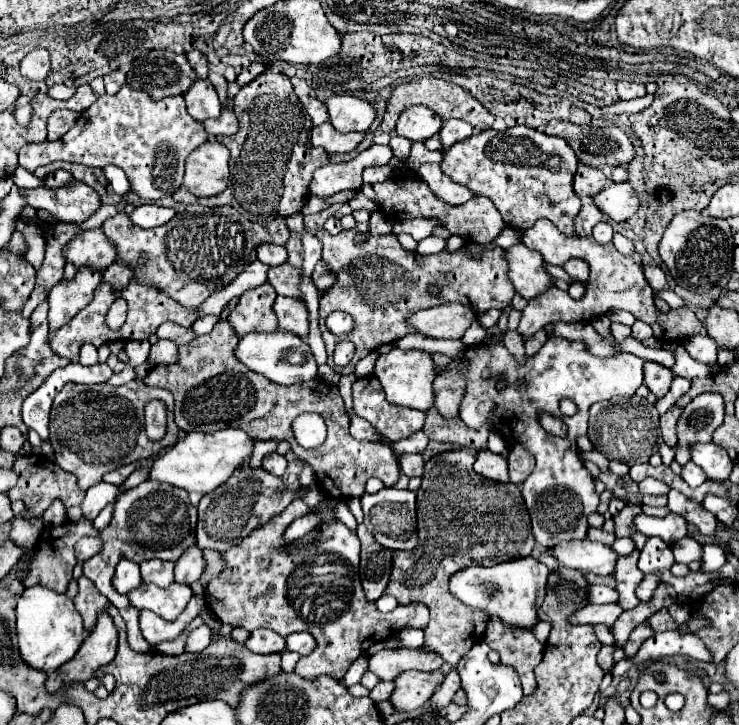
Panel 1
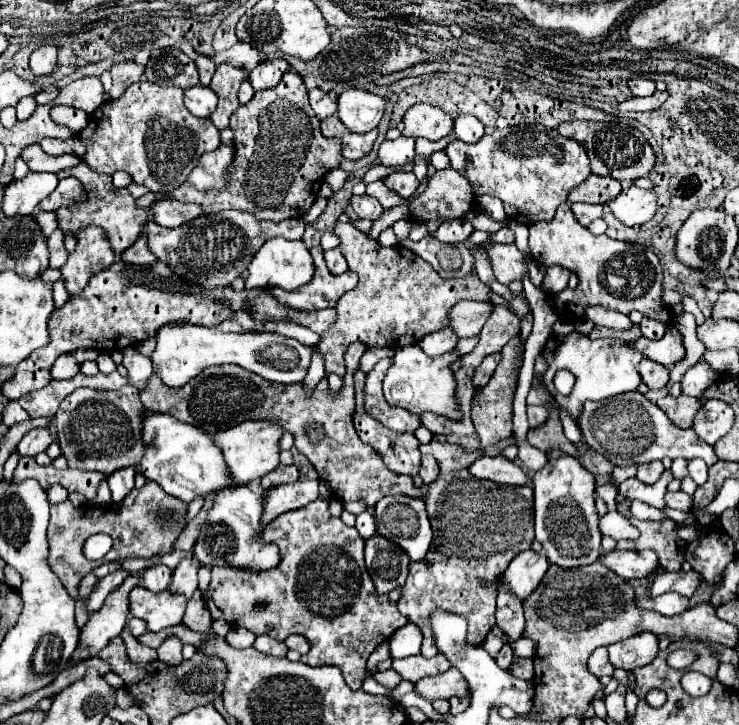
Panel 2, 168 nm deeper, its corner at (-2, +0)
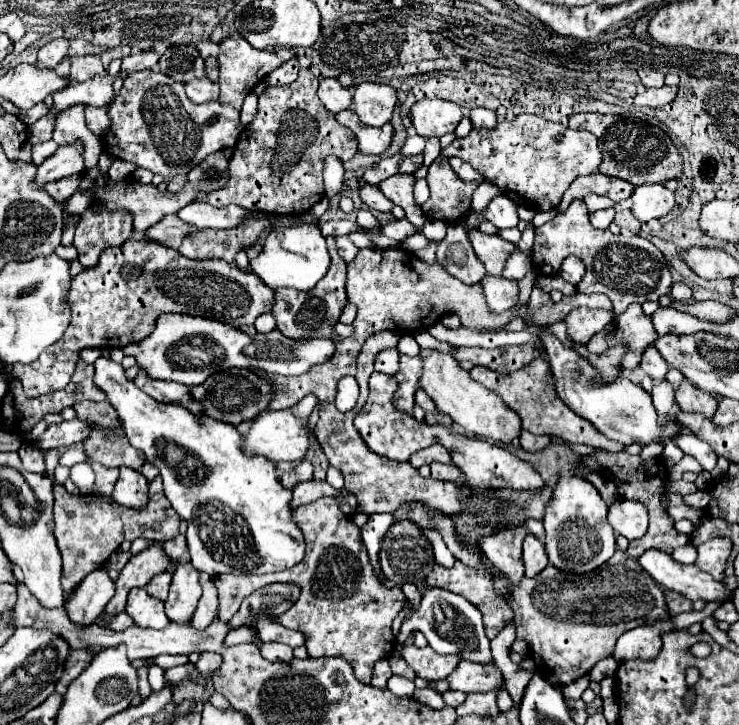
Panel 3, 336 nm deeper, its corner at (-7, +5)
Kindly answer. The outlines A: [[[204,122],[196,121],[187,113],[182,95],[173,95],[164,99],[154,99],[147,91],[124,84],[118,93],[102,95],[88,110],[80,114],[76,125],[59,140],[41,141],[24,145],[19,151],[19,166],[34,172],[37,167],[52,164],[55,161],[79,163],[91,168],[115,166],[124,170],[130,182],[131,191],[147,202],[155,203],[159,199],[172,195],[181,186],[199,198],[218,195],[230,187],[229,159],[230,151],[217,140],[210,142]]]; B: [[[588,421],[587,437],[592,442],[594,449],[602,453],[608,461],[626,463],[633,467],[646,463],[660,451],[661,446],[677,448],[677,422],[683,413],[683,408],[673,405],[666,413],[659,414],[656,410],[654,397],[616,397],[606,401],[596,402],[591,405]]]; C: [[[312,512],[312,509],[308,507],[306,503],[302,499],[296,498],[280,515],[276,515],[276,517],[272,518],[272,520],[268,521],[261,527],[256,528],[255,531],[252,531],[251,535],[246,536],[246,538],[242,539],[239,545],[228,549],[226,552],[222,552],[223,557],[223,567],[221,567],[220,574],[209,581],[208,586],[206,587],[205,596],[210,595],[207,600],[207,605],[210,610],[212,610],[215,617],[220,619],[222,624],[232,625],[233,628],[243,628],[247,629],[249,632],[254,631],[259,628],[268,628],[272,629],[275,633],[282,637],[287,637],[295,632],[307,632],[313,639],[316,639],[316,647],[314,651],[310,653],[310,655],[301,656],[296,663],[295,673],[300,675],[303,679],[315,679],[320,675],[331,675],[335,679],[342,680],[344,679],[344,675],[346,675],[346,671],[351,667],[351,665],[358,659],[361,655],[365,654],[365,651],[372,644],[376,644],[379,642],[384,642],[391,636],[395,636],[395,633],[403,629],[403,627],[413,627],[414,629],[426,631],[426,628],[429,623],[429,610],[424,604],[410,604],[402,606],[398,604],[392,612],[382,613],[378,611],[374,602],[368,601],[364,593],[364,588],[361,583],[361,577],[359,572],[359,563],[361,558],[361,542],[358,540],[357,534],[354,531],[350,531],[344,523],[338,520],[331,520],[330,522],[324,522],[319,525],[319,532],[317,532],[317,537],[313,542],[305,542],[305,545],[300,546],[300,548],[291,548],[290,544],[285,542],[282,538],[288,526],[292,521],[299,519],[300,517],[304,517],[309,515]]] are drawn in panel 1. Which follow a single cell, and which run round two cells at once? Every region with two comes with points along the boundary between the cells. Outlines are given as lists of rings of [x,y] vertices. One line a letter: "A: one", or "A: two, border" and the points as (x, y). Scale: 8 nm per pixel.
A: two, border (208, 141), (206, 140), (200, 144), (186, 158), (182, 177), (183, 185)
B: two, border (659, 414), (658, 425), (664, 444)
C: one

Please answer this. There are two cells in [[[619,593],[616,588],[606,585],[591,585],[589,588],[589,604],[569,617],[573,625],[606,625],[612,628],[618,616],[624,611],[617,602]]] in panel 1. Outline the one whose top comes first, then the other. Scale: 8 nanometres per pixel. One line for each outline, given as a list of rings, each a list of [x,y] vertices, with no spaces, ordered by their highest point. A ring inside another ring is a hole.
[[[594,584],[589,588],[589,604],[613,604],[617,601],[619,601],[619,593],[612,586]]]
[[[618,602],[613,604],[588,604],[569,617],[573,625],[606,625],[612,628],[618,616],[624,611]]]

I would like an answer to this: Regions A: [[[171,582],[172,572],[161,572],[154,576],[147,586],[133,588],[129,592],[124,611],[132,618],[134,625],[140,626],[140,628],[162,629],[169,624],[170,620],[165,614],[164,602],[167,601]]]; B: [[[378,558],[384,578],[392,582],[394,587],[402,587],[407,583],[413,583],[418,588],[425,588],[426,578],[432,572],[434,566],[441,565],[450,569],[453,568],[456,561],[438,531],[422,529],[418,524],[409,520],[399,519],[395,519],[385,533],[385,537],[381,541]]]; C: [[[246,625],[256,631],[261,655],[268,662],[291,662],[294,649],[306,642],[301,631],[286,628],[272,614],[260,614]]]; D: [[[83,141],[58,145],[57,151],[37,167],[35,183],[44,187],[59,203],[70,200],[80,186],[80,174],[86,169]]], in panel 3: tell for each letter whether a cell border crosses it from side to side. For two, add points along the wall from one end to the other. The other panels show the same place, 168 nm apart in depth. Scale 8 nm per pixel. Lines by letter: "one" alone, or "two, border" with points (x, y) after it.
A: two, border (145, 587), (149, 594), (163, 603)
B: two, border (423, 529), (422, 533), (431, 544), (432, 554), (437, 564)
C: two, border (259, 644), (261, 642), (277, 641), (286, 643), (294, 648)
D: two, border (79, 175), (71, 174), (61, 177), (49, 182), (44, 187)

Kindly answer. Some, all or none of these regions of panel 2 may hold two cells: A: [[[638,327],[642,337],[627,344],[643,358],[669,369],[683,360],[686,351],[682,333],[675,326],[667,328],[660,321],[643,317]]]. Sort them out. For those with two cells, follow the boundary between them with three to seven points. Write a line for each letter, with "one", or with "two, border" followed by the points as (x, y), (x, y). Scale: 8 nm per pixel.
A: two, border (667, 328), (656, 339), (642, 336)

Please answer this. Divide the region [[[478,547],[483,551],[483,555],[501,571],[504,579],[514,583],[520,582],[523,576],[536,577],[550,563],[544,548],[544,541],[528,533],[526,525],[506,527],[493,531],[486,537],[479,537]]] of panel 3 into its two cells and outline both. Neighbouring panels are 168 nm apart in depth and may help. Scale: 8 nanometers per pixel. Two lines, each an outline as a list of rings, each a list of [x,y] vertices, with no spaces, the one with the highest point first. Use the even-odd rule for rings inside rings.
[[[519,525],[496,530],[486,537],[478,538],[478,547],[483,555],[501,571],[507,581],[517,583],[525,576],[522,543],[526,534],[527,526]]]
[[[525,535],[522,543],[522,557],[524,563],[525,576],[536,577],[550,563],[544,548],[544,541],[531,535]]]

